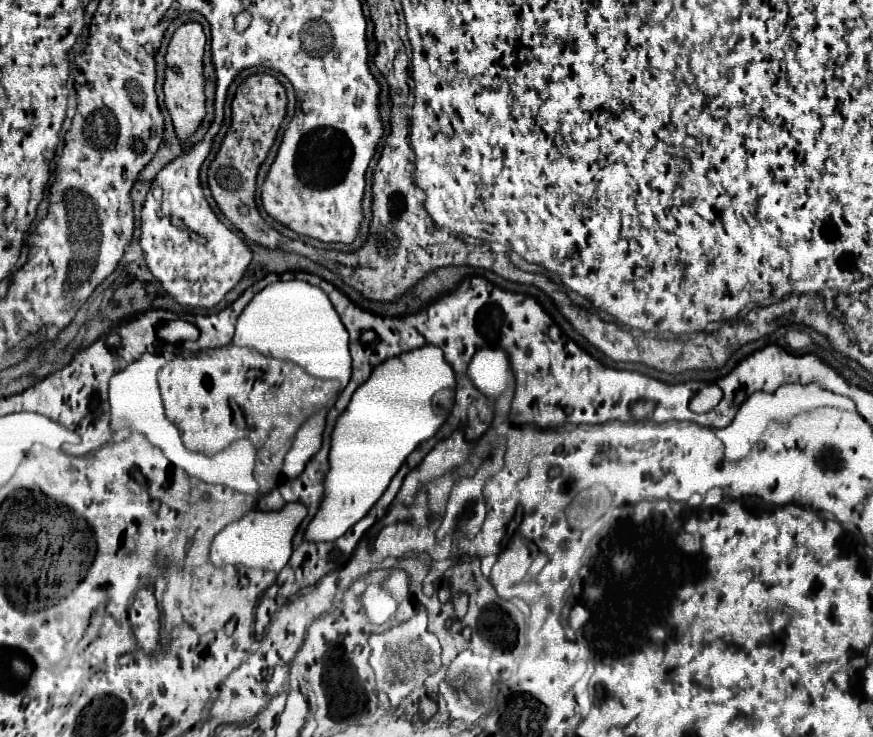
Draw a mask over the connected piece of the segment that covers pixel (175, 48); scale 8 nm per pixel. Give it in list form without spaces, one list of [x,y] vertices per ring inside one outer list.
[[[186,22],[182,24],[166,52],[166,70],[164,70],[164,104],[170,112],[172,124],[178,132],[178,138],[182,140],[184,148],[188,148],[186,138],[200,126],[204,118],[204,76],[202,76],[202,54],[204,54],[206,36],[198,22]]]

